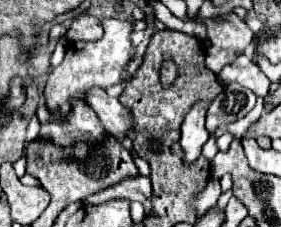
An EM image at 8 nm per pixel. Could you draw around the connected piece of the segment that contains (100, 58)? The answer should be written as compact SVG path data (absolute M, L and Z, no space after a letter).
M102 20L104 26L104 38L96 42L70 42L66 56L60 66L52 68L44 86L44 98L46 108L54 122L66 122L72 114L72 102L74 100L86 100L86 94L90 88L102 88L108 90L110 86L124 84L124 72L128 62L132 60L132 22L128 20Z

